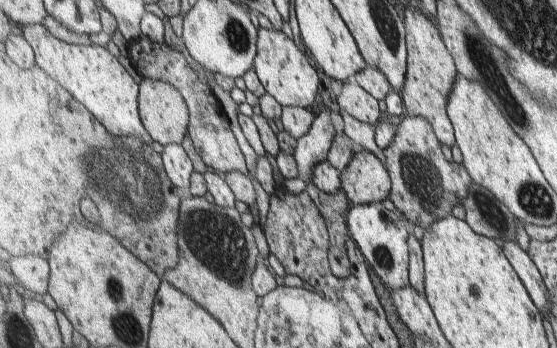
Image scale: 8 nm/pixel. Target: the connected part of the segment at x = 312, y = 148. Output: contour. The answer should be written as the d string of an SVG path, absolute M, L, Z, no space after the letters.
M319 108L312 128L308 134L297 139L294 147L293 158L300 179L309 181L313 177L314 168L323 161L329 161L334 138L336 128L332 122L332 112L327 108Z

